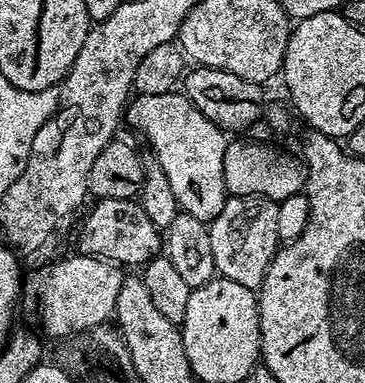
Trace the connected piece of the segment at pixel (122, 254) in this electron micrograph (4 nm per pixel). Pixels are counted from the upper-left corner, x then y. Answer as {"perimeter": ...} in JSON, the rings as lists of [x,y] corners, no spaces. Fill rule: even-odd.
{"perimeter":[[[100,197],[94,204],[79,229],[78,252],[82,256],[101,257],[104,261],[114,261],[120,267],[128,267],[127,265],[142,267],[153,258],[160,256],[165,245],[164,238],[138,200],[126,201]]]}

